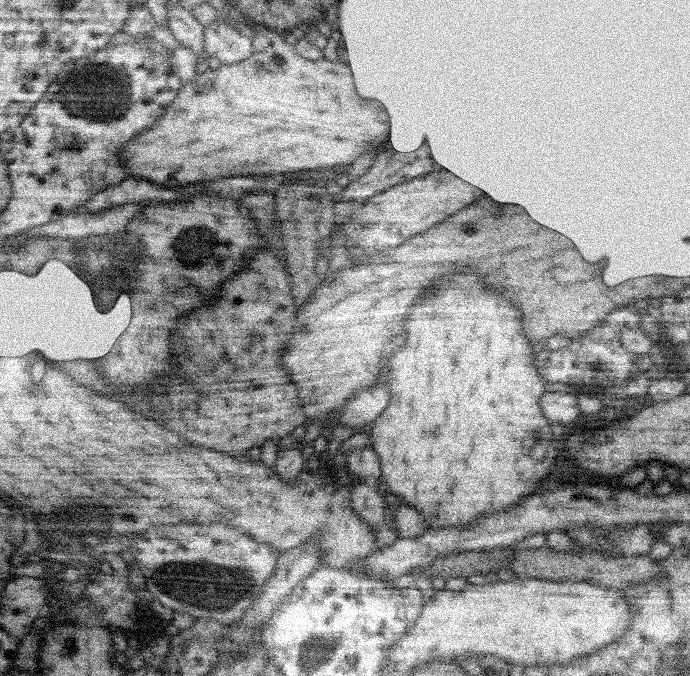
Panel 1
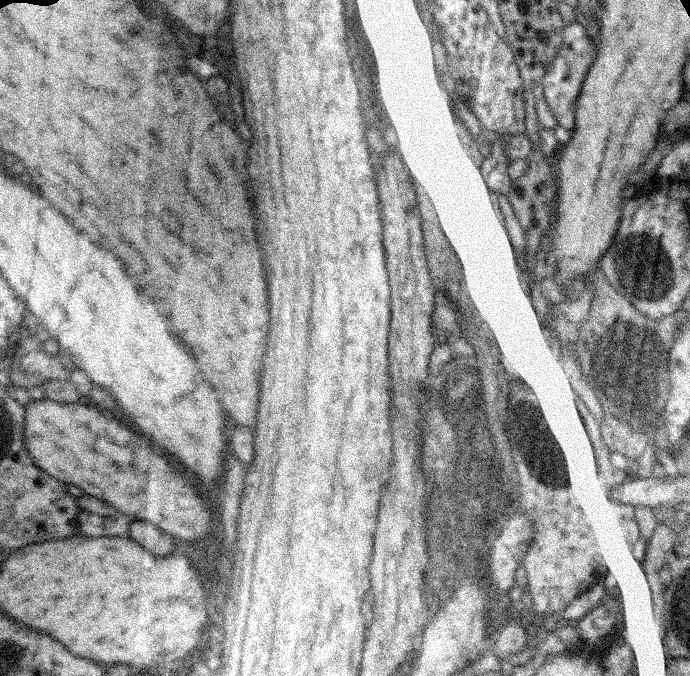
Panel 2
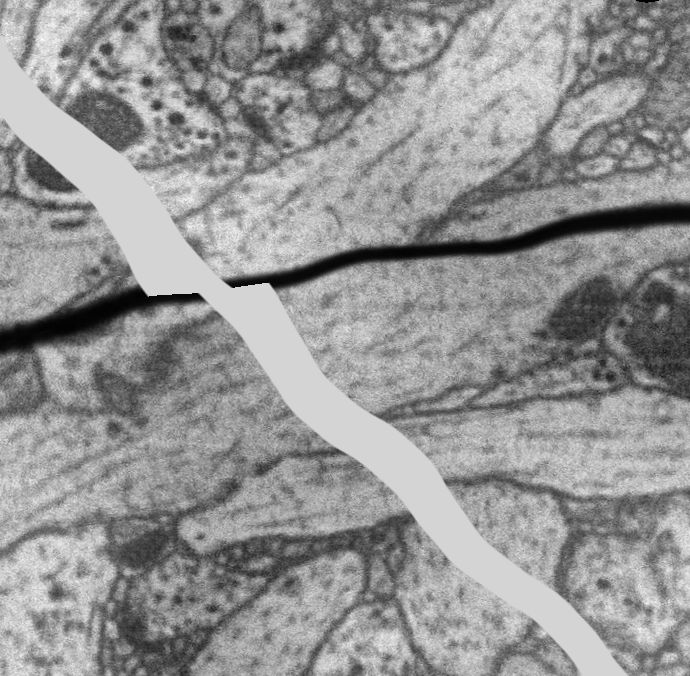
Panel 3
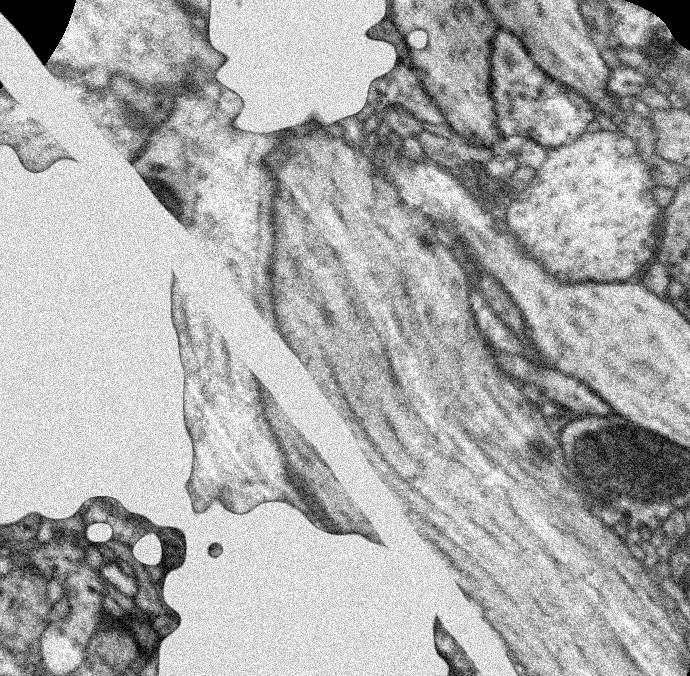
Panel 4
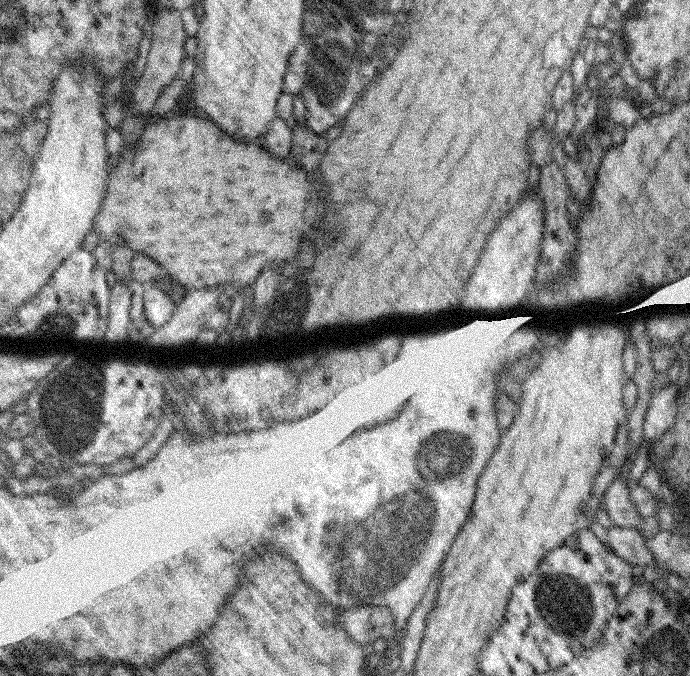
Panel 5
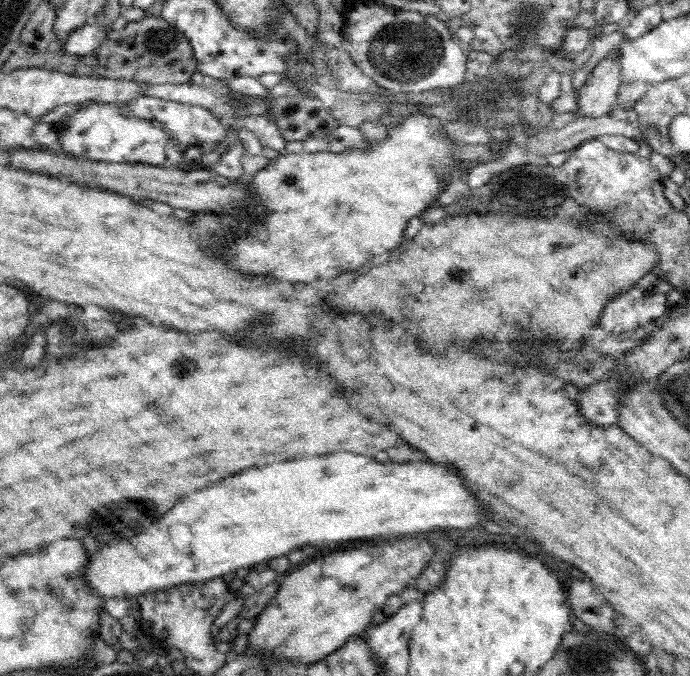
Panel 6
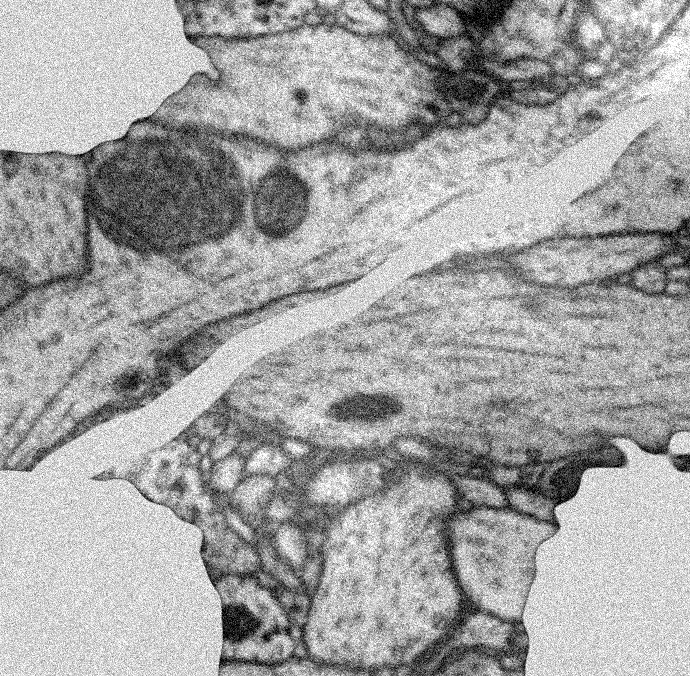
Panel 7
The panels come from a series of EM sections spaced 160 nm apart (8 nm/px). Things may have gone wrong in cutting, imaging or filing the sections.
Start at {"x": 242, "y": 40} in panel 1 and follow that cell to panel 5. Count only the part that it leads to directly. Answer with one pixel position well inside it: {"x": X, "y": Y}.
{"x": 621, "y": 512}

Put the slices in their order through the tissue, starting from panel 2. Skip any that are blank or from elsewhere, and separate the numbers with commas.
2, 6, 3, 4, 7, 5, 1

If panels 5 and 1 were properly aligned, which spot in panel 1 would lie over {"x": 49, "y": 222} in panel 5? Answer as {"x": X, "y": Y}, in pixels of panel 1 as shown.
{"x": 429, "y": 647}

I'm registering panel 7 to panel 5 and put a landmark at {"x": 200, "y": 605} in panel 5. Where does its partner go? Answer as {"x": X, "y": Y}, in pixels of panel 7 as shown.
{"x": 40, "y": 326}

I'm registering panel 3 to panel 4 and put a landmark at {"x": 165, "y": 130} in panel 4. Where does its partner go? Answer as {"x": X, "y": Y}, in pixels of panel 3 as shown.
{"x": 44, "y": 403}

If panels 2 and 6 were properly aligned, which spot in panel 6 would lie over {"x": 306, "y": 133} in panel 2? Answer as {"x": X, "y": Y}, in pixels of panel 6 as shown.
{"x": 145, "y": 265}

